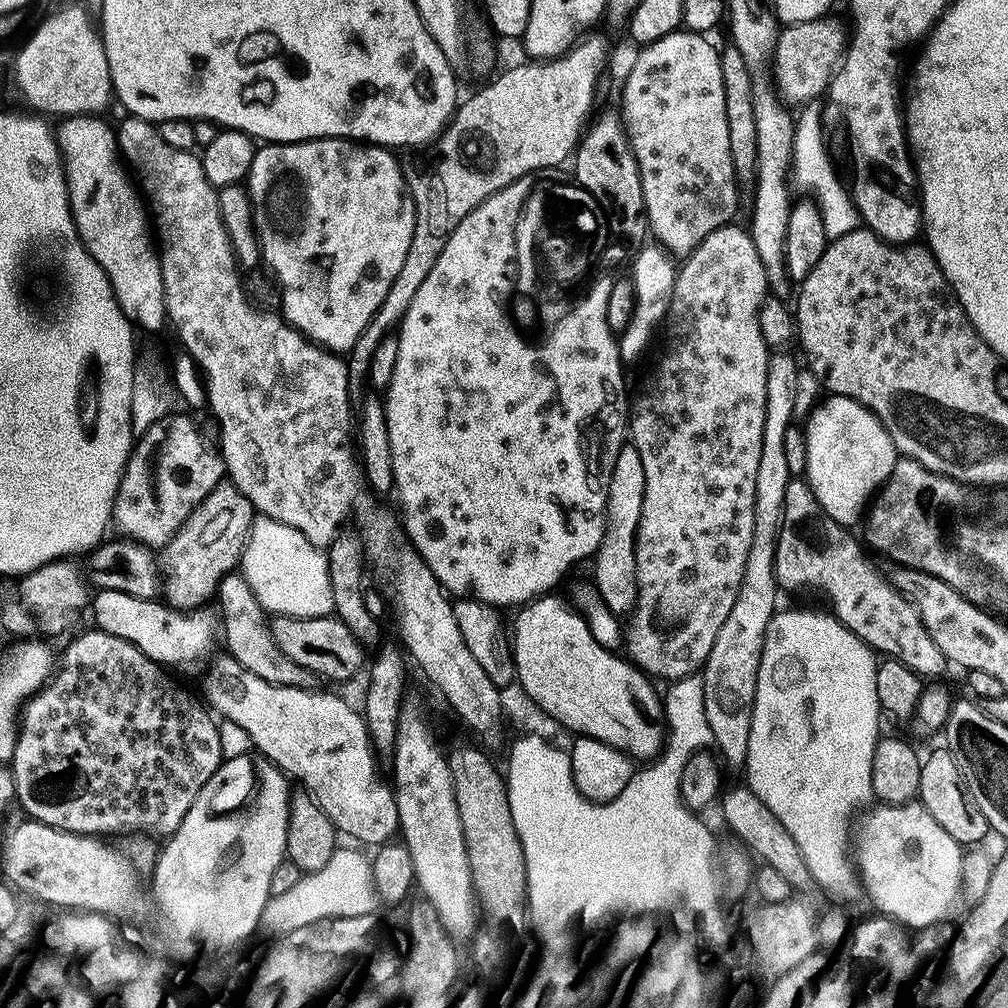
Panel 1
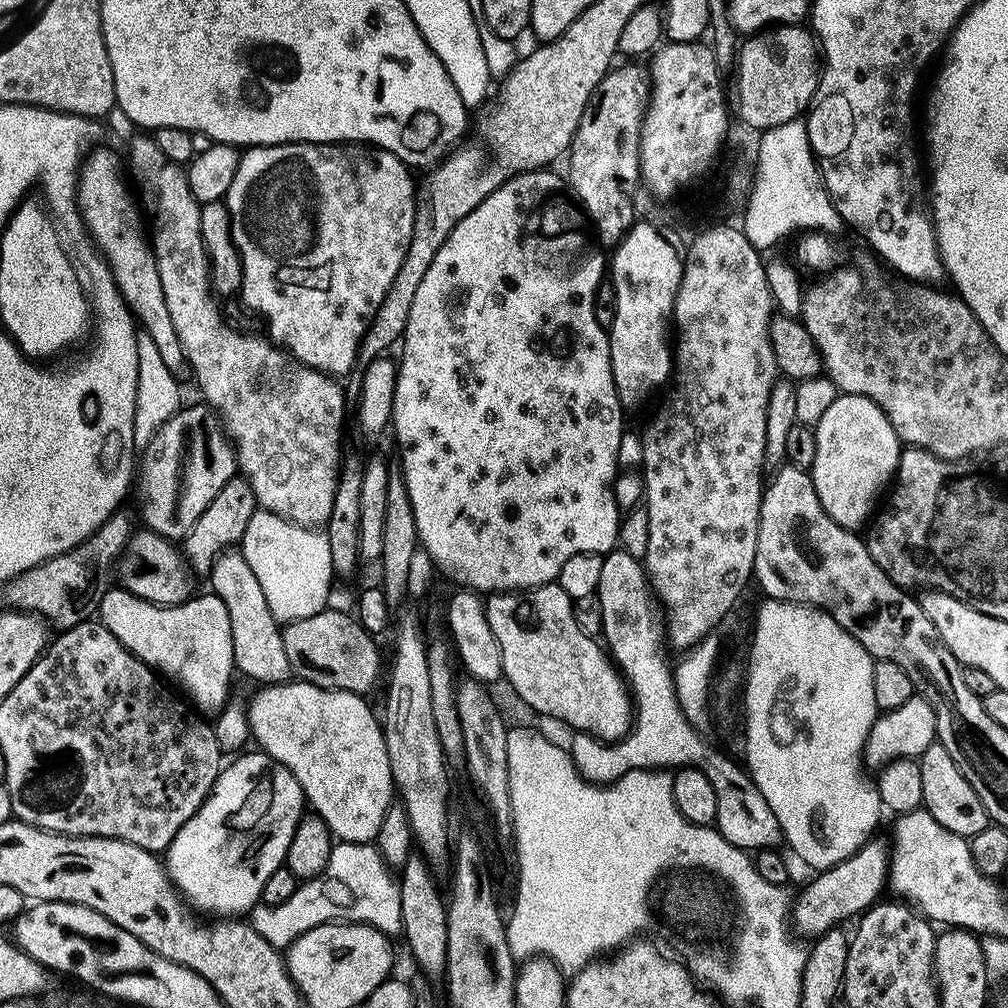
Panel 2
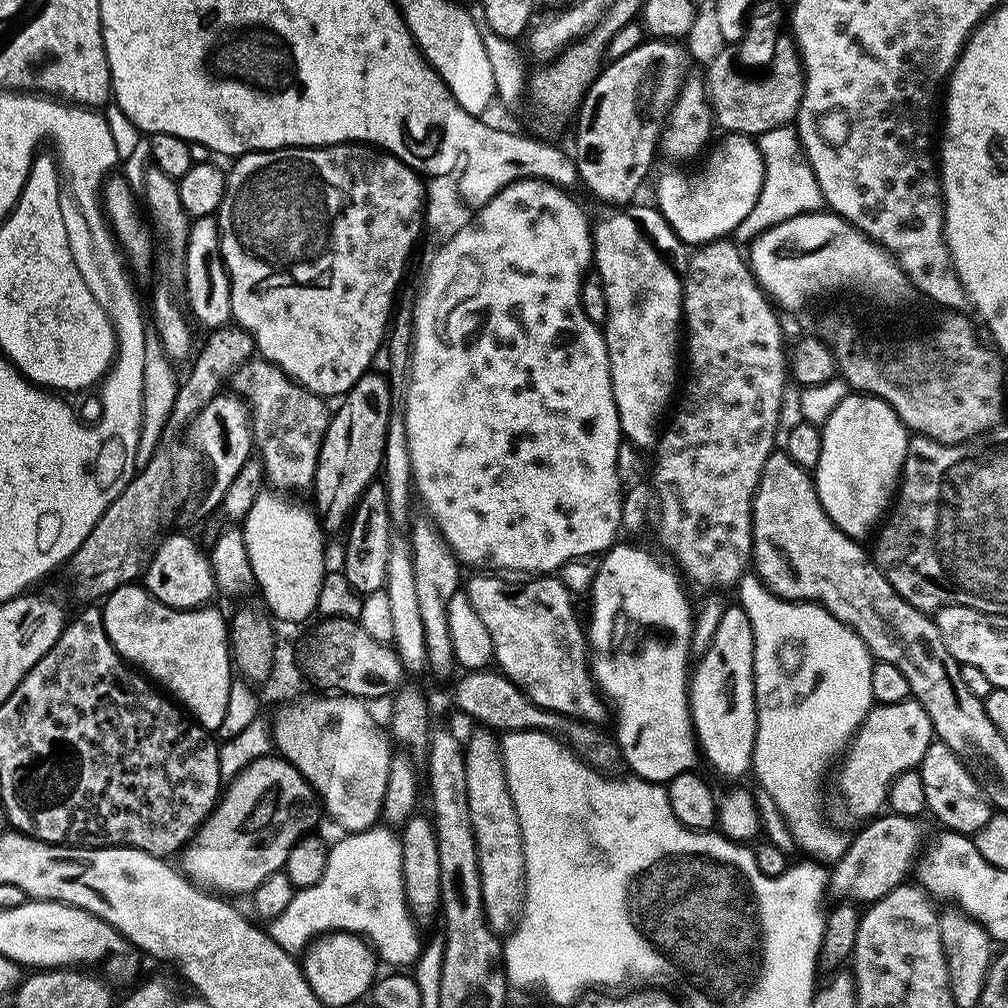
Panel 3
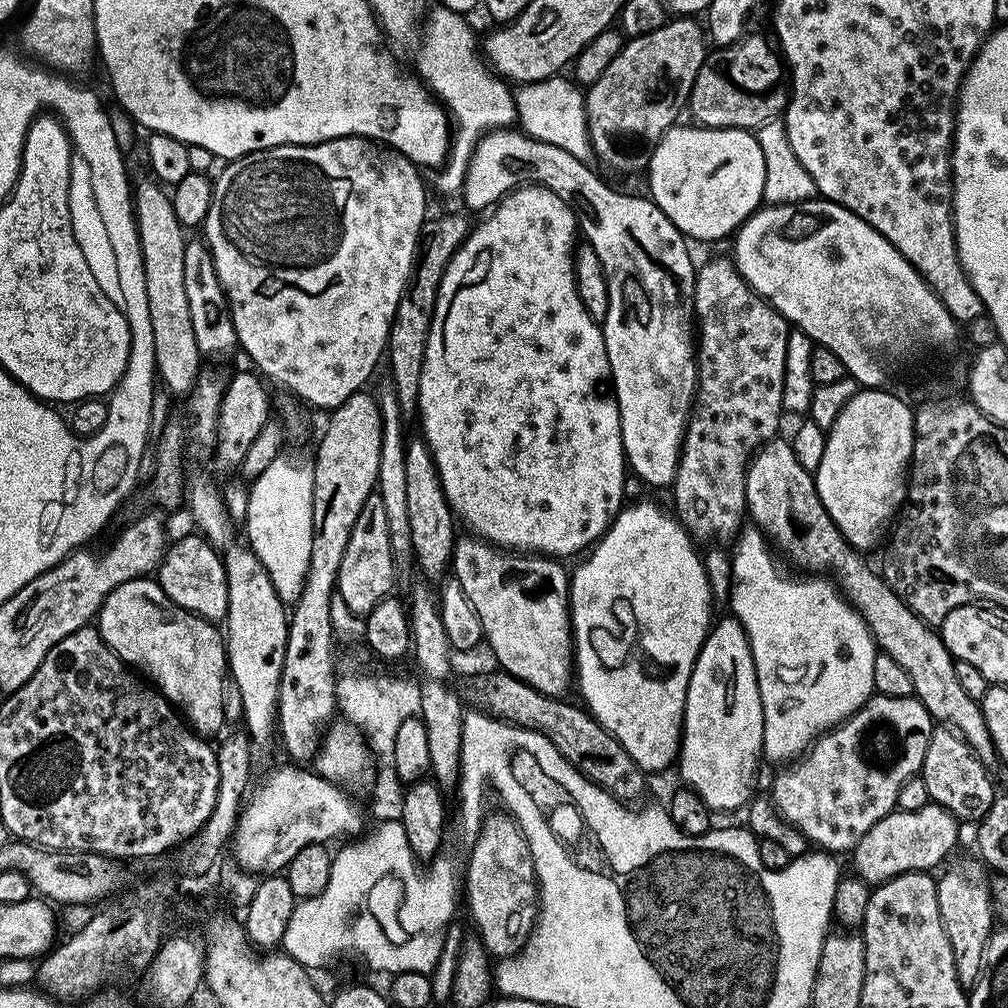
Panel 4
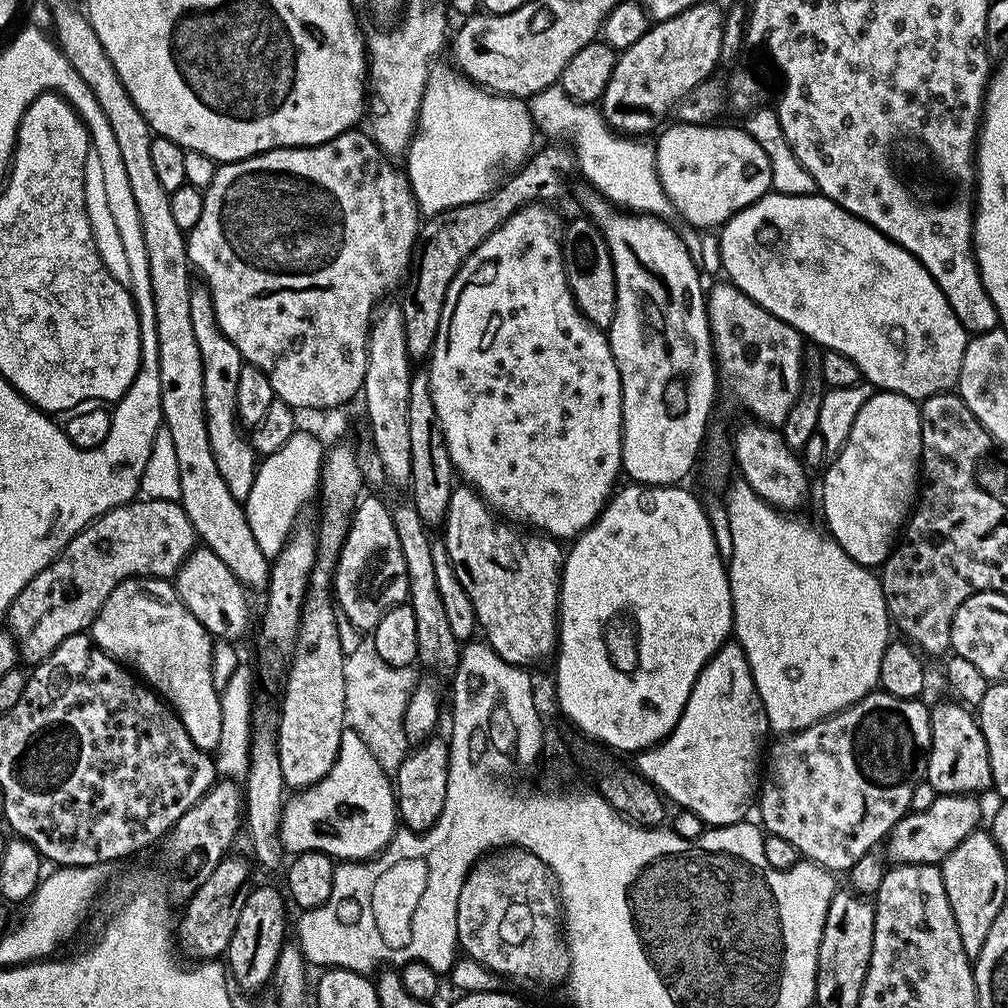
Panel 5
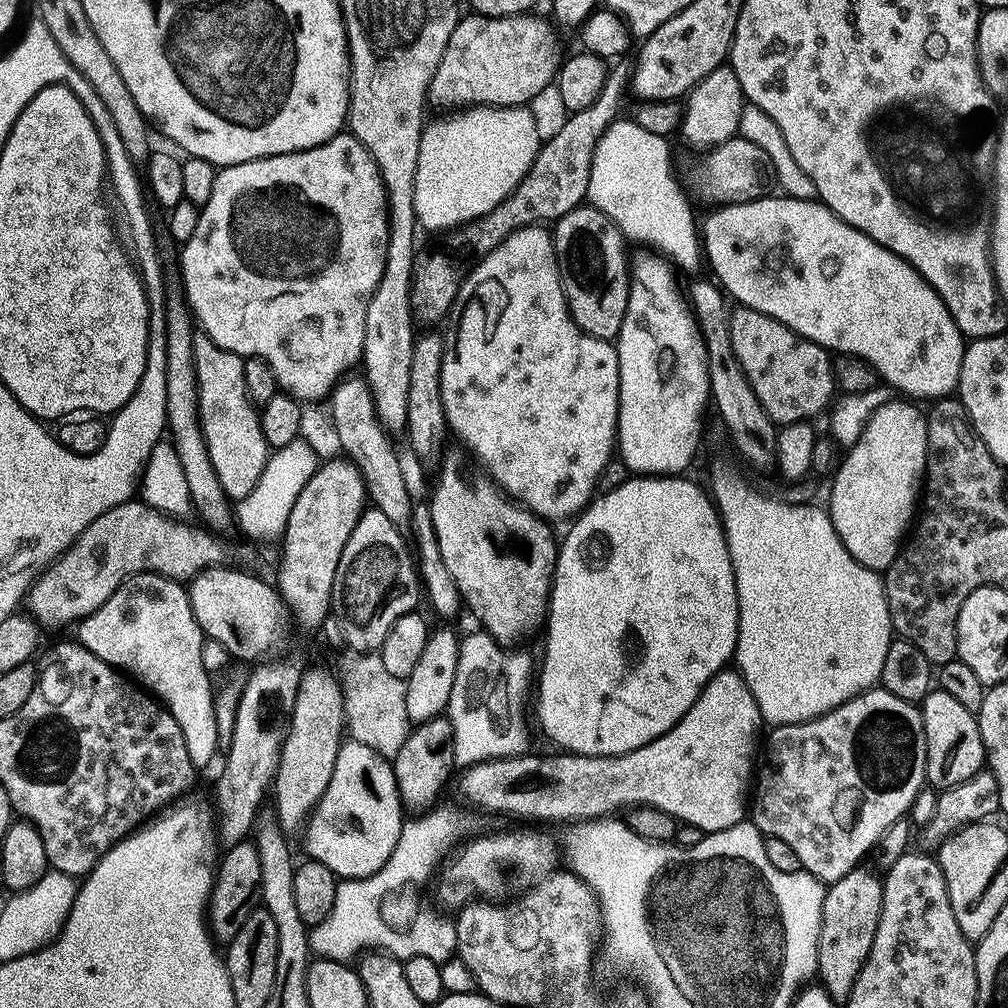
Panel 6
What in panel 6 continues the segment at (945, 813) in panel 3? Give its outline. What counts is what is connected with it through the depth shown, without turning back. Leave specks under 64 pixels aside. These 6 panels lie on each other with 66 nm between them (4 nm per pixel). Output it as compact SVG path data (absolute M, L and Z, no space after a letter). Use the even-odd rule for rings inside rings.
M939 686L925 694L919 710L926 730L927 783L936 790L943 790L958 786L979 774L985 767L986 753L977 713L966 710L962 702L957 702Z

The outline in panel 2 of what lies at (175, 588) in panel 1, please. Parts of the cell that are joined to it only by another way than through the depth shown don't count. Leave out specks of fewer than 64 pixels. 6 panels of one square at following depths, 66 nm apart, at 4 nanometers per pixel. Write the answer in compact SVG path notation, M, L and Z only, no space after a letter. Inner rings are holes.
M237 474L232 477L222 490L218 490L218 498L206 506L206 511L198 522L189 530L188 535L182 541L182 551L188 567L193 573L211 573L214 562L225 550L239 545L246 534L246 526L250 518L258 511L258 505L254 498L254 490L250 490L250 482L243 475Z

